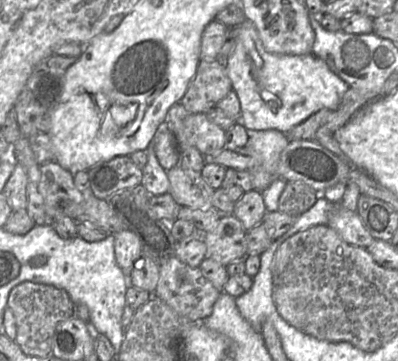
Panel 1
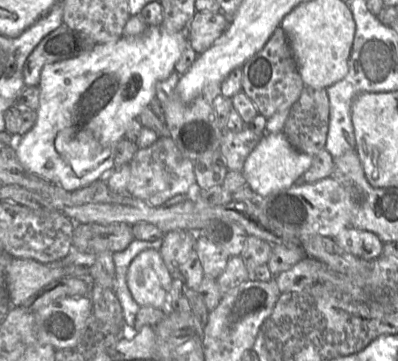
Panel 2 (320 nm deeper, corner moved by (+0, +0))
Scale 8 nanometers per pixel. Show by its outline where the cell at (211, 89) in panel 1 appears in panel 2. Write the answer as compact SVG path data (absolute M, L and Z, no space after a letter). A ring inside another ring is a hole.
M281 27L273 32L265 46L246 61L241 69L241 91L252 100L258 113L267 119L278 111L290 109L298 101L305 88L289 41Z

